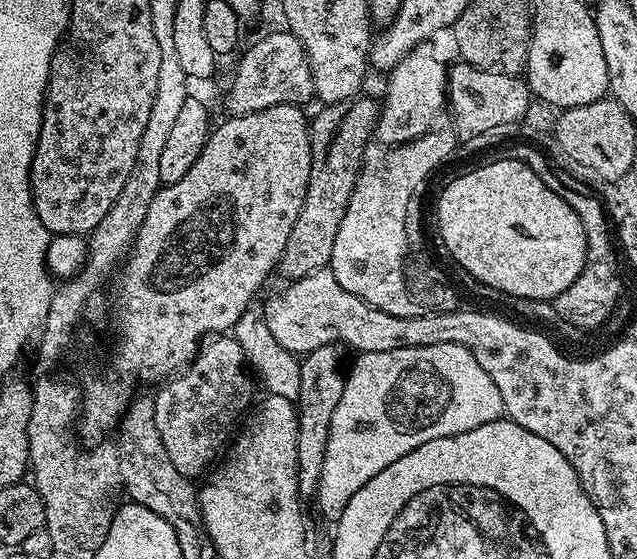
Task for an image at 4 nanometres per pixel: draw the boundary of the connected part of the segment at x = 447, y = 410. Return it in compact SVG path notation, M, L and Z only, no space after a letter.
M422 345L414 349L390 349L390 353L365 351L355 358L356 364L346 371L342 401L338 401L338 409L334 409L329 423L326 461L322 461L322 477L314 496L317 509L329 521L340 519L350 497L354 497L370 477L378 477L386 465L394 465L398 457L406 457L406 453L418 449L418 445L426 445L426 441L454 437L504 415L502 393L498 393L486 369L474 361L474 353L462 345Z

